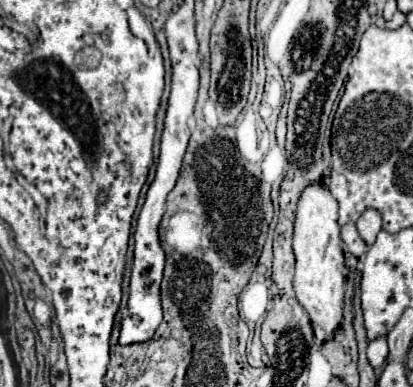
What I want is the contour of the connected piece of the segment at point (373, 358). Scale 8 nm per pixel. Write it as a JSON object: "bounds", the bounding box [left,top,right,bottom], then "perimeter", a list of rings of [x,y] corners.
{"bounds":[368,338,388,368],"perimeter":[[[380,338],[380,340],[372,340],[368,344],[368,362],[372,368],[378,368],[386,362],[386,356],[388,356],[388,344],[386,344],[386,338]]]}

